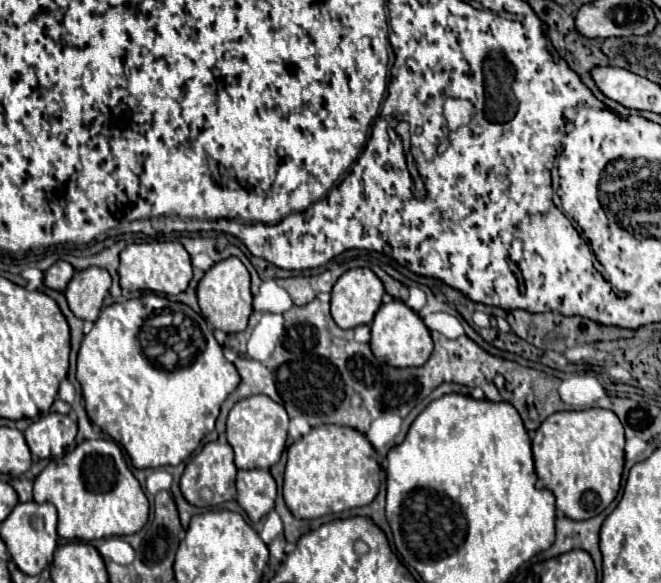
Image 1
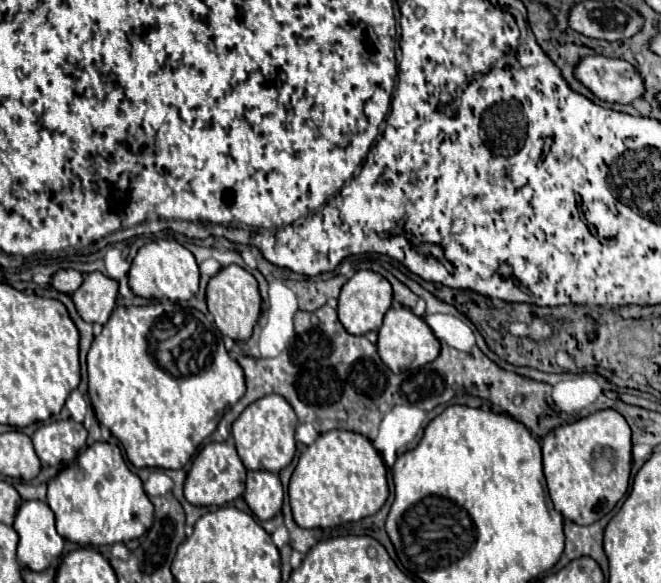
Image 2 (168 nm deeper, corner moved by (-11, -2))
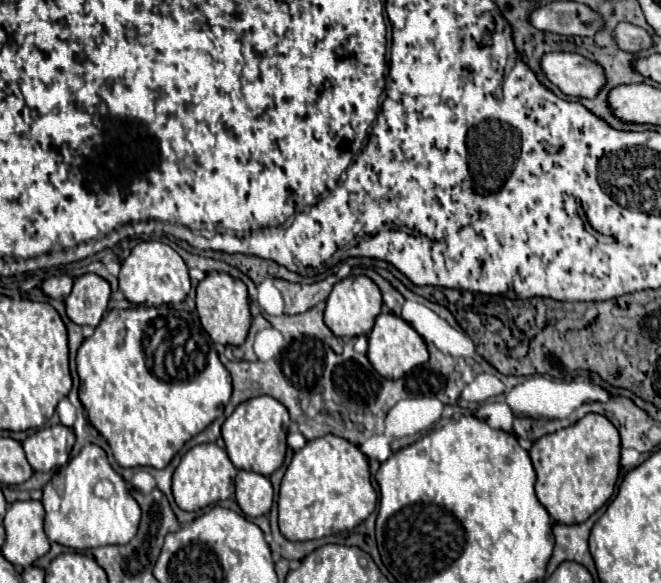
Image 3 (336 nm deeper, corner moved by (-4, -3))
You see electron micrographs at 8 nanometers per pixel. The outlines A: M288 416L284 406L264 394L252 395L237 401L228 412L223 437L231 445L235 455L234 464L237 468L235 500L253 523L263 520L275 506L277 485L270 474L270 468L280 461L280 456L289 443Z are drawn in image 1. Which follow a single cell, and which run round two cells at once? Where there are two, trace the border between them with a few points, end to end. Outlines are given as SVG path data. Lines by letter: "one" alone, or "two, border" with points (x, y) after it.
A: two, border (237, 470), (250, 468), (265, 468), (269, 470)

